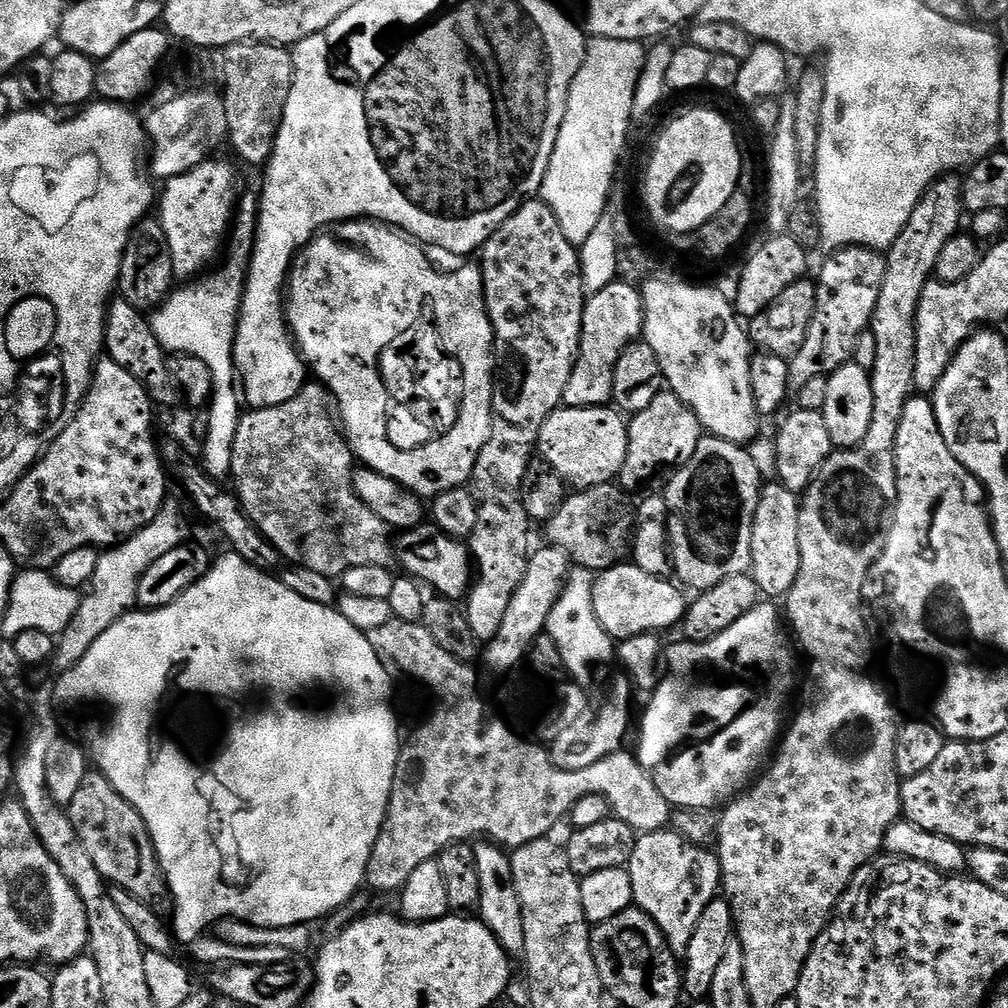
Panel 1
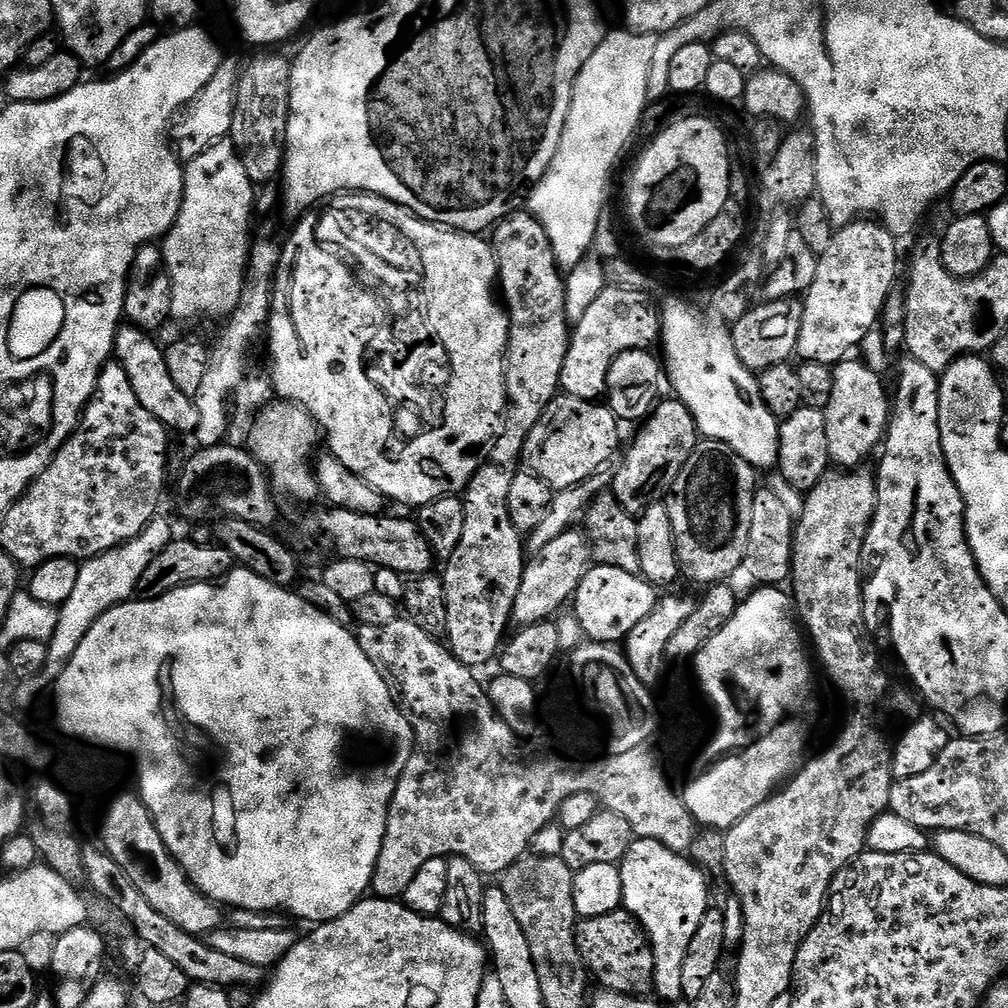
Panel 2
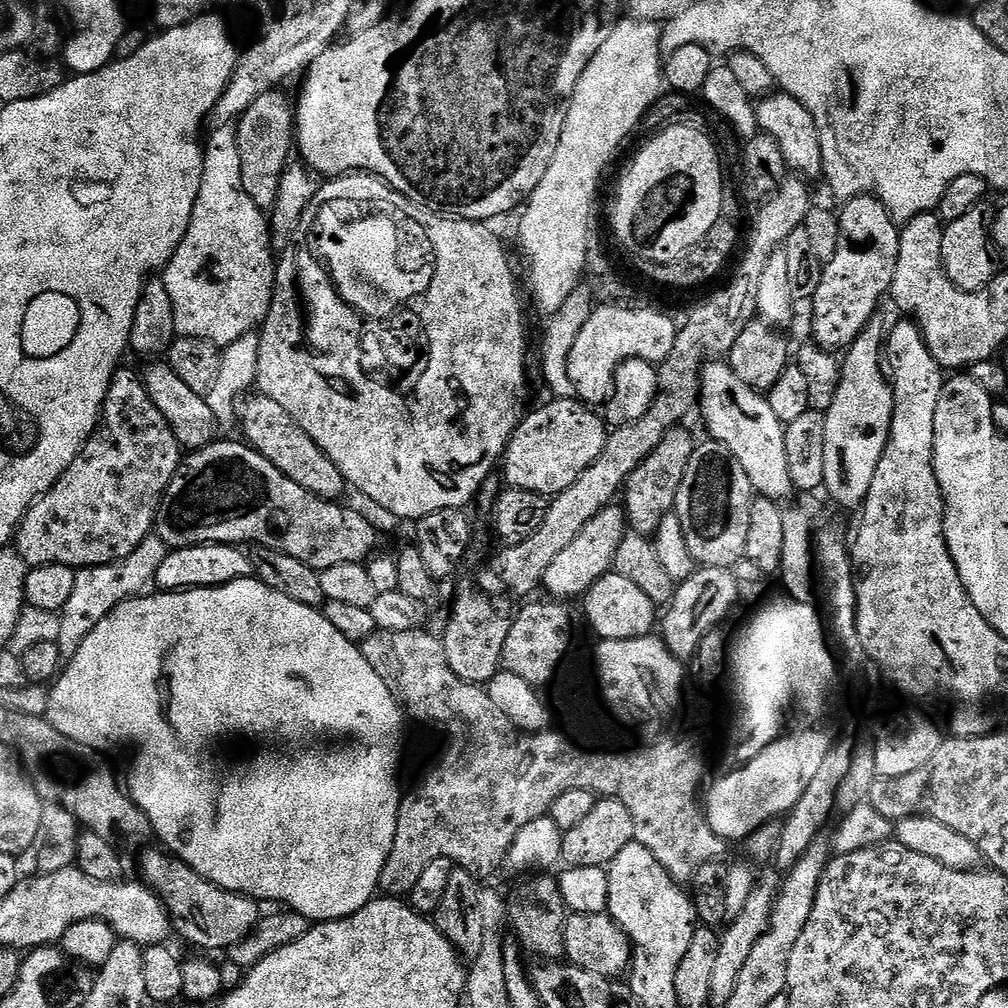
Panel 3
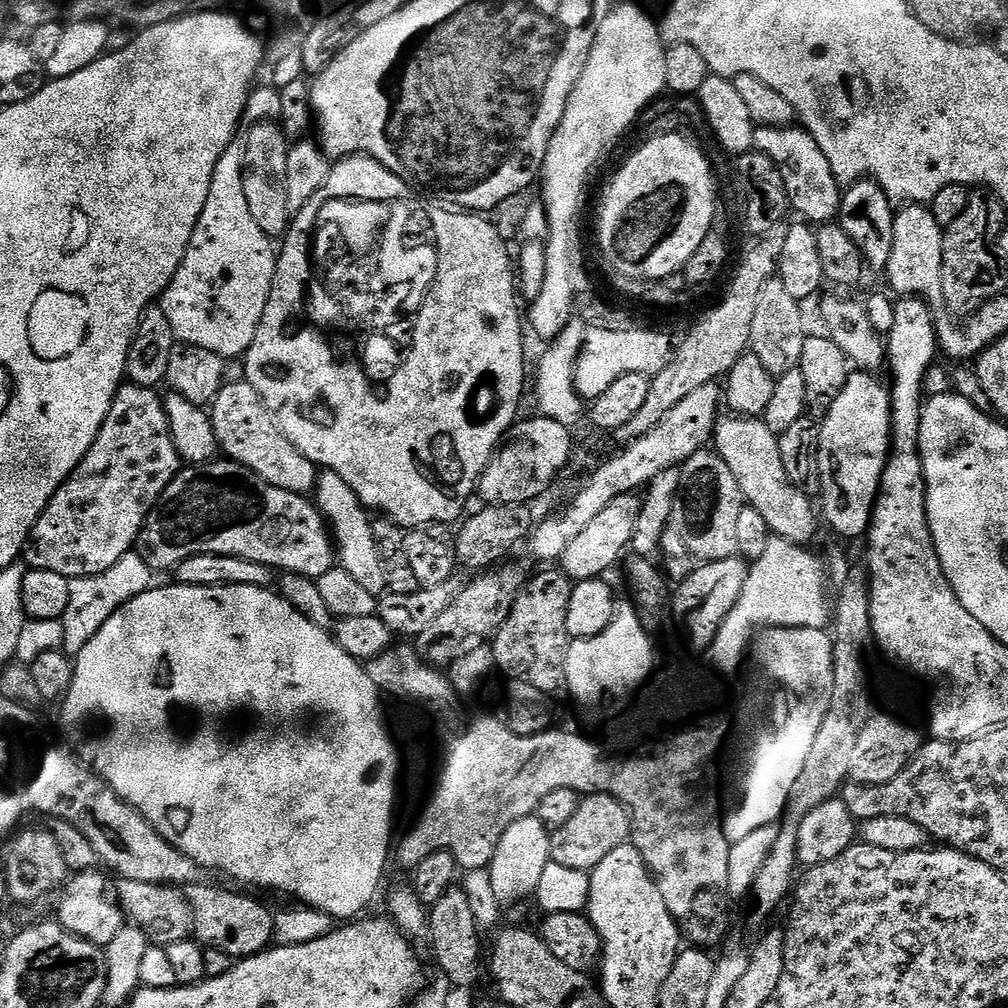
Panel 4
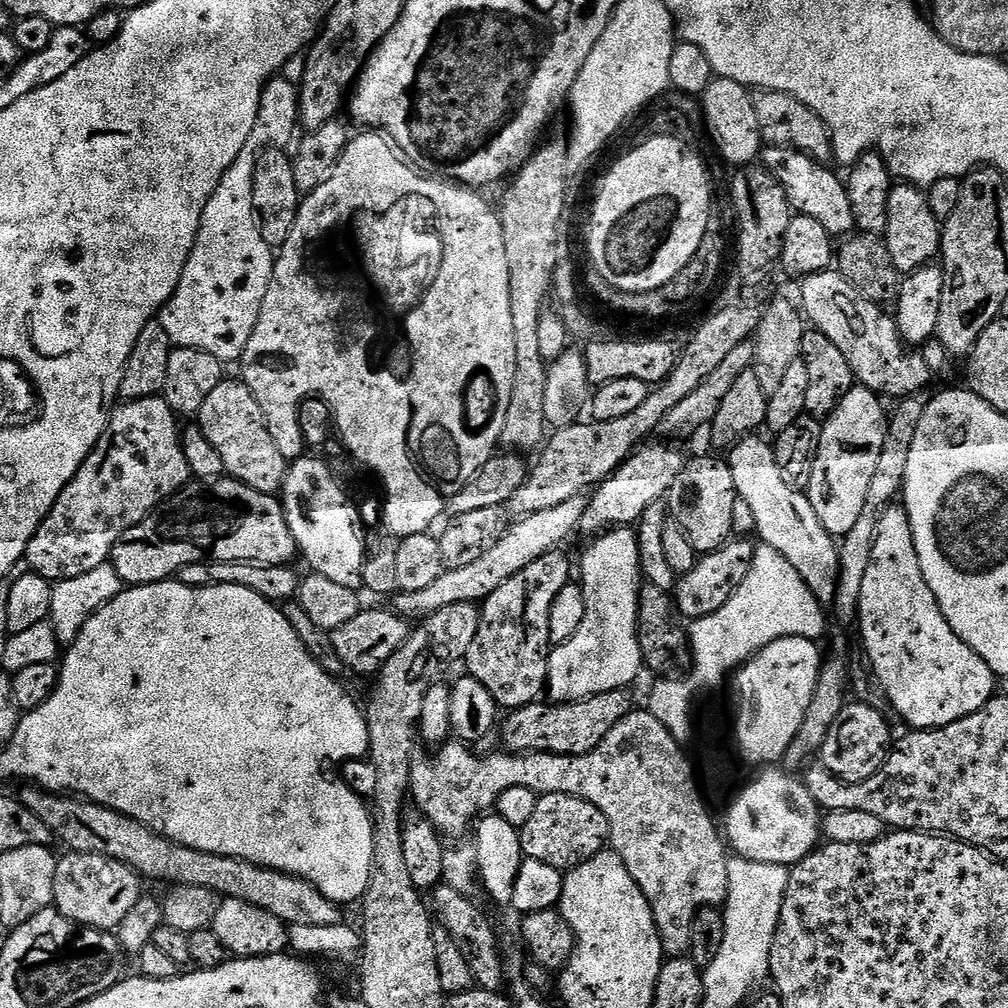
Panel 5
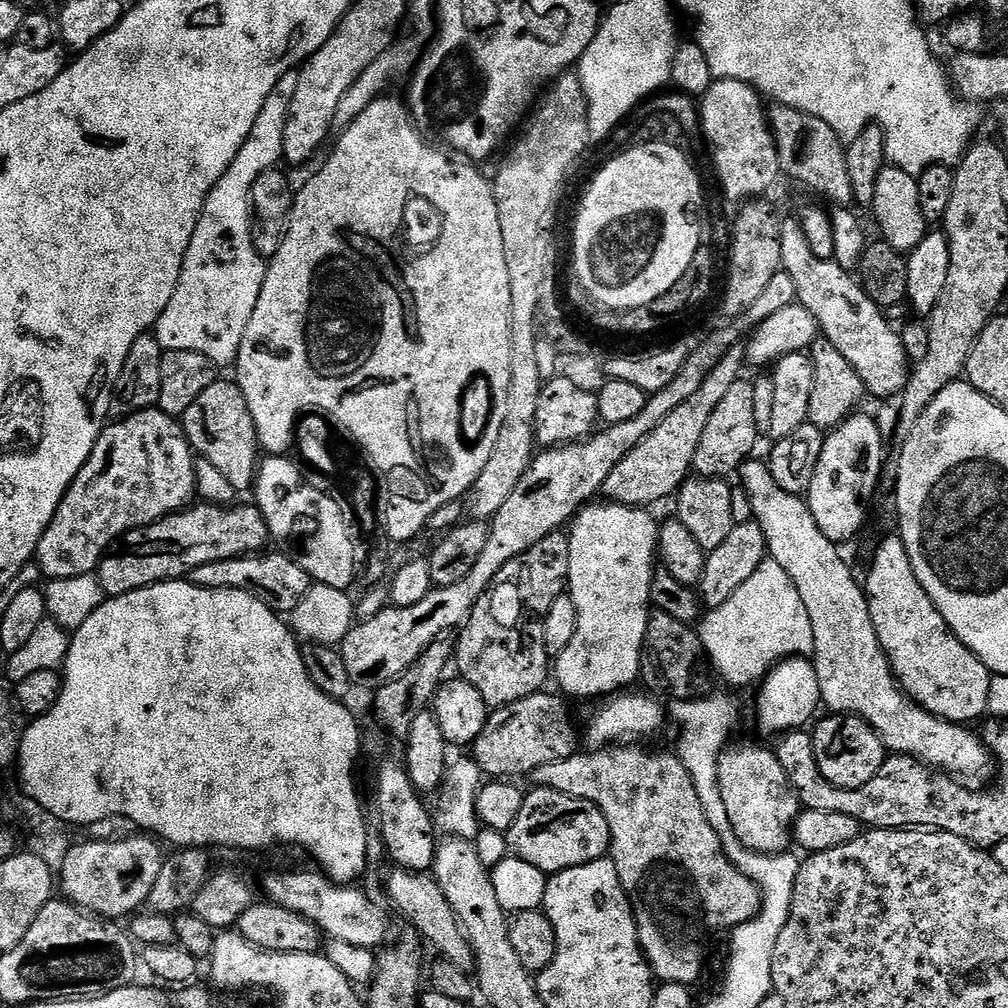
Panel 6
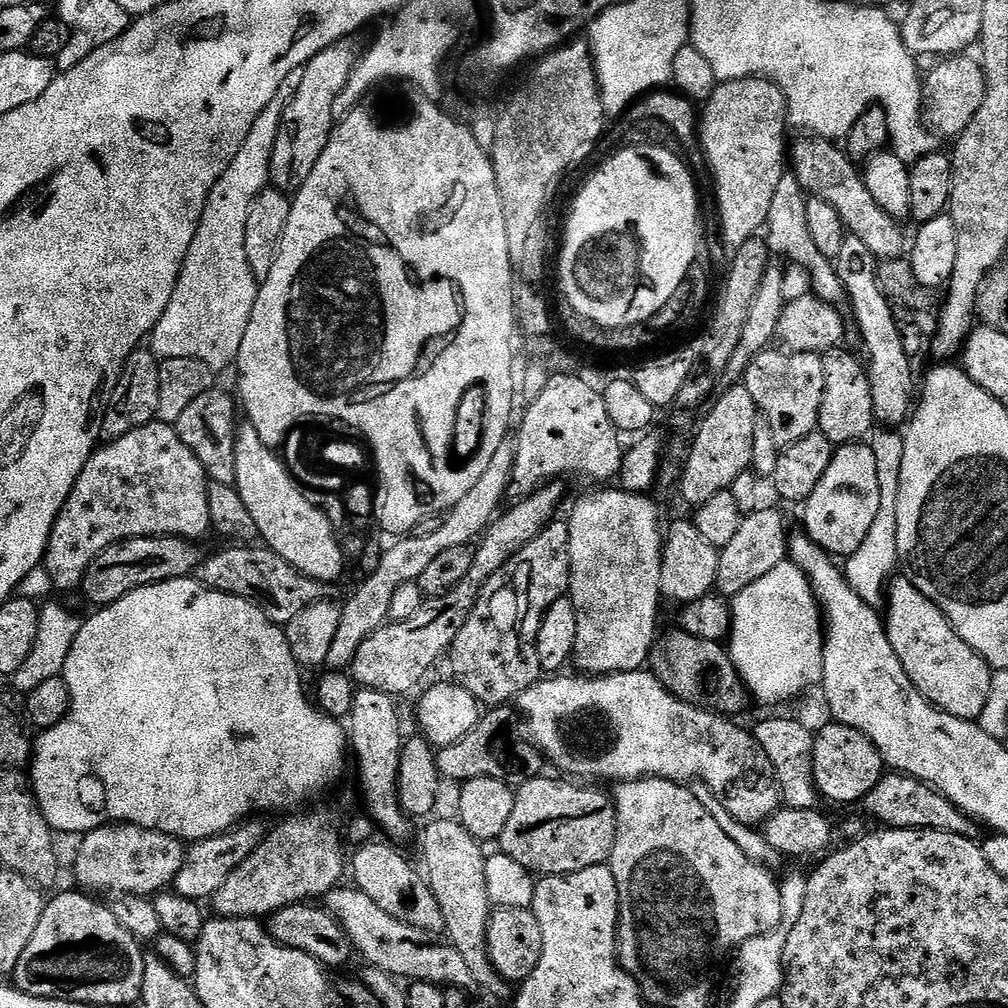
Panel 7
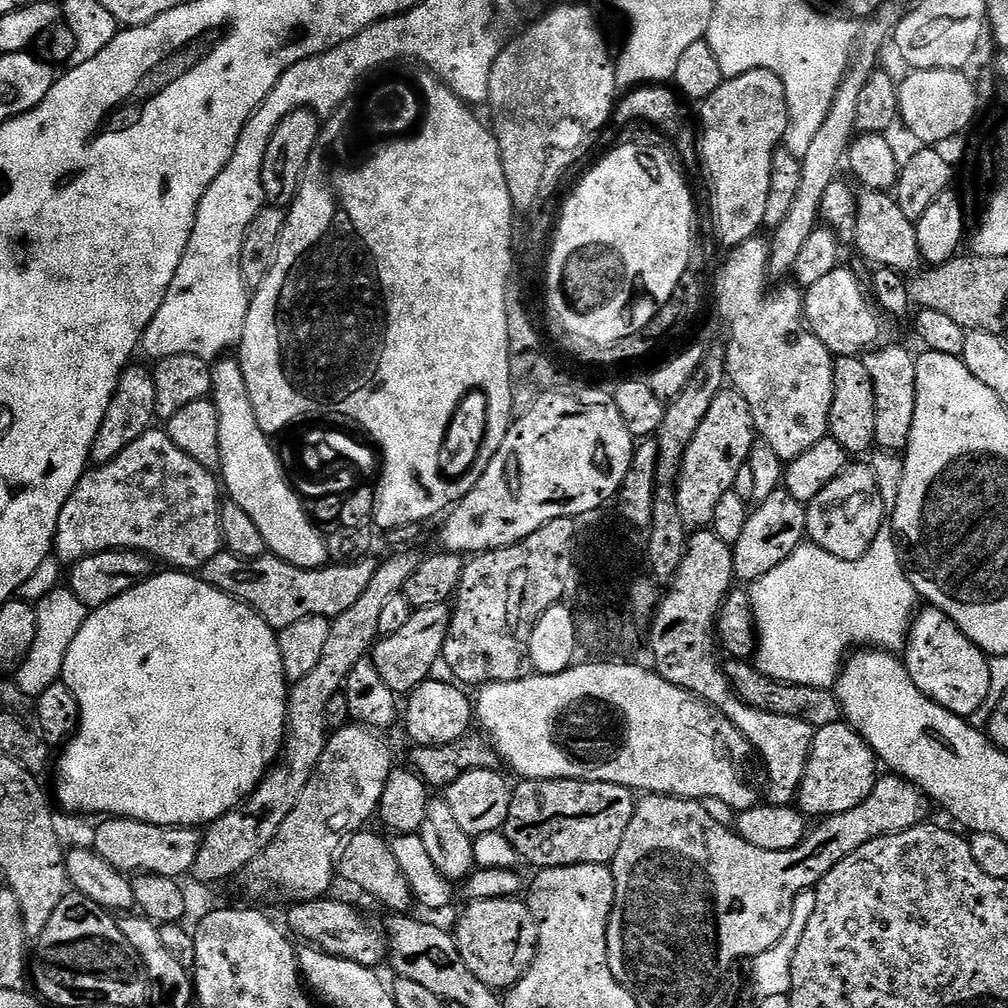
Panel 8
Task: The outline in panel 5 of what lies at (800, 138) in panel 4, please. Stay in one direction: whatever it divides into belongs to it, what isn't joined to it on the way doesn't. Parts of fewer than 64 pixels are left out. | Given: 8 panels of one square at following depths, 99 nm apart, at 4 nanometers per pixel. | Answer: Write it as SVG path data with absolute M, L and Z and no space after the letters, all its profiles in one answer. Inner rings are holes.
M768 146L763 149L762 163L769 172L773 172L778 182L787 190L788 201L793 213L815 218L834 238L844 238L856 228L854 206L845 181L840 180L828 169L827 163L812 160L804 152L793 148L776 148Z

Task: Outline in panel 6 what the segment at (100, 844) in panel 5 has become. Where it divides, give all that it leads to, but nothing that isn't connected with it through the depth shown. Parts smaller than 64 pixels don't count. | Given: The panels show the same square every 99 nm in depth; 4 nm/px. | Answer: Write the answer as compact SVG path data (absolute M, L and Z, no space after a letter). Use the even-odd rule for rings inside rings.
M313 870L313 872L268 872L264 876L263 899L269 904L277 904L286 910L294 910L294 914L302 914L302 918L306 918L311 924L318 926L328 940L350 942L354 946L373 950L379 949L389 943L388 920L384 917L383 910L376 905L377 901L369 896L363 887L356 887L360 886L335 884L330 877L325 876L319 870Z

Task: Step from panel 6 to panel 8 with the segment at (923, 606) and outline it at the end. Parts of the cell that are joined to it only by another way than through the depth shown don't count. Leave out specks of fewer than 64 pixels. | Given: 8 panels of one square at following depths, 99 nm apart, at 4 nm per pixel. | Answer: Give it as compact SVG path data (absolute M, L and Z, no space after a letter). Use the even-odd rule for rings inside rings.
M924 606L917 611L908 639L902 649L902 659L908 668L914 686L922 690L938 706L950 710L955 716L972 718L988 700L993 691L988 669L989 657L942 610Z

